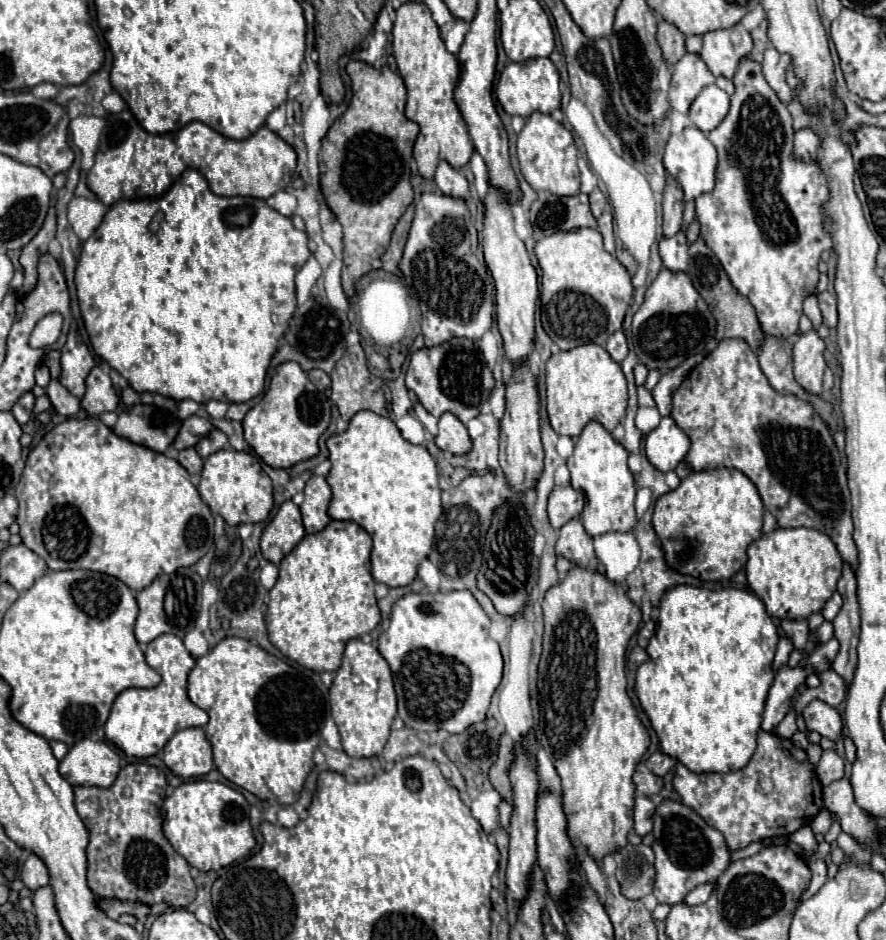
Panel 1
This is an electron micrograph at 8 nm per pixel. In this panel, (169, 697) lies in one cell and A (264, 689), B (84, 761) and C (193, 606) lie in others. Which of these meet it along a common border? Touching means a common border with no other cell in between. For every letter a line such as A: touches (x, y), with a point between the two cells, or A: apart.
A: touches (190, 698)
B: touches (109, 742)
C: touches (164, 633)

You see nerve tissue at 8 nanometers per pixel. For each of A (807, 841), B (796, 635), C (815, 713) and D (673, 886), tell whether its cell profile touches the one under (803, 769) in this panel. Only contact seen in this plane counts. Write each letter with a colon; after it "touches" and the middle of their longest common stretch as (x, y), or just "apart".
A: touches (798, 829)
B: apart
C: apart
D: touches (706, 822)

